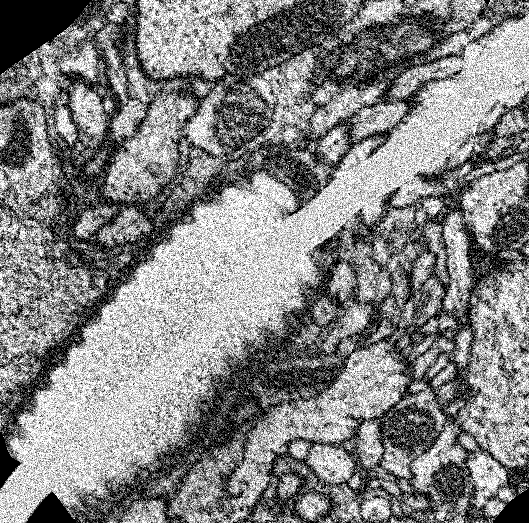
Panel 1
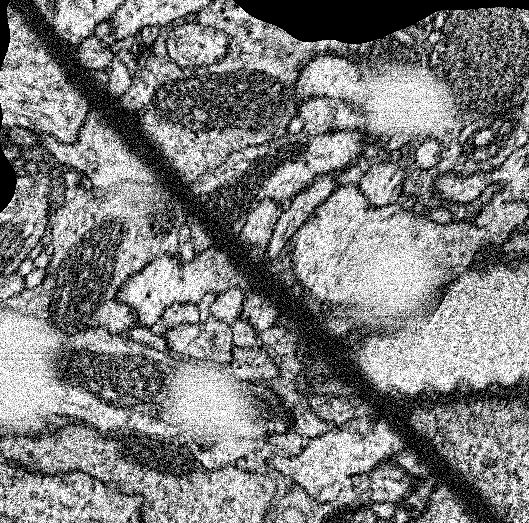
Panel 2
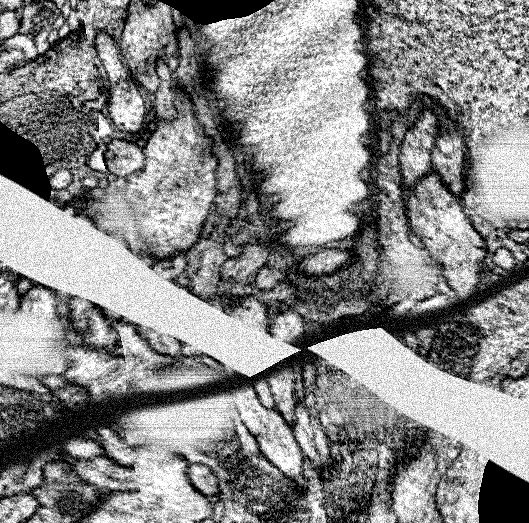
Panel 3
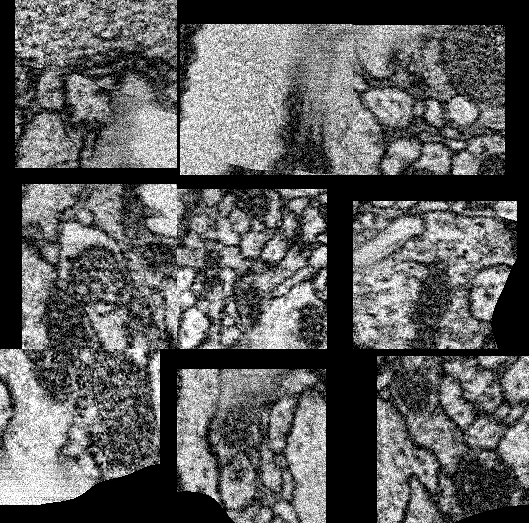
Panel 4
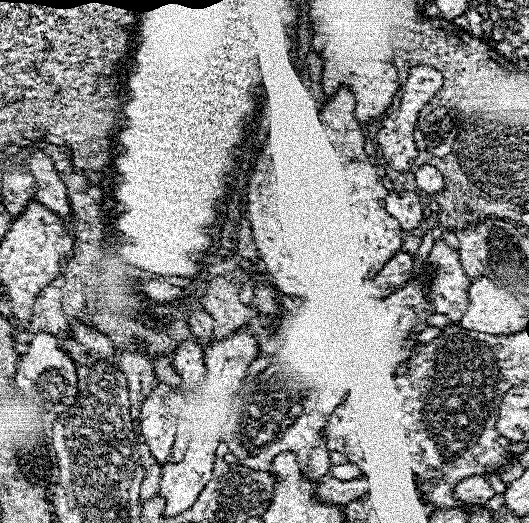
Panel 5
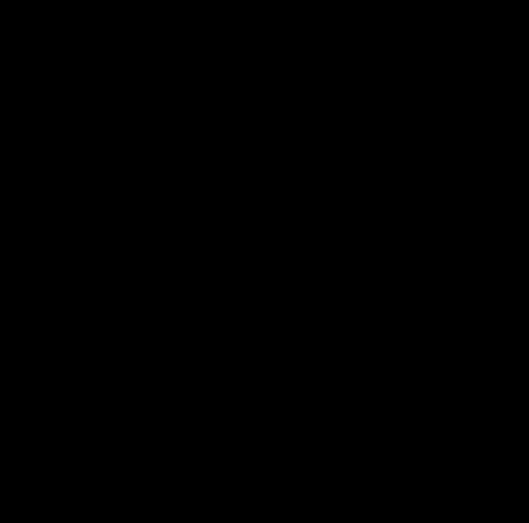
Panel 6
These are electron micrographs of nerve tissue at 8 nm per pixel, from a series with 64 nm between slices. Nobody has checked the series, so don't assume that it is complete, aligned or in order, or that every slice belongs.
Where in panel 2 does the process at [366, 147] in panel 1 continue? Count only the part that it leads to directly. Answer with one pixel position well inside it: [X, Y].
[264, 314]

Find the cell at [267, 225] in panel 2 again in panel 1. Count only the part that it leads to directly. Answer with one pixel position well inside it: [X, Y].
[423, 266]

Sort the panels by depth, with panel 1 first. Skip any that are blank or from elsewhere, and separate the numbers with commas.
1, 4, 3, 5, 2

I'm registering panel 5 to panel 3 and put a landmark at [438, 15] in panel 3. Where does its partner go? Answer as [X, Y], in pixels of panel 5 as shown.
[26, 73]

